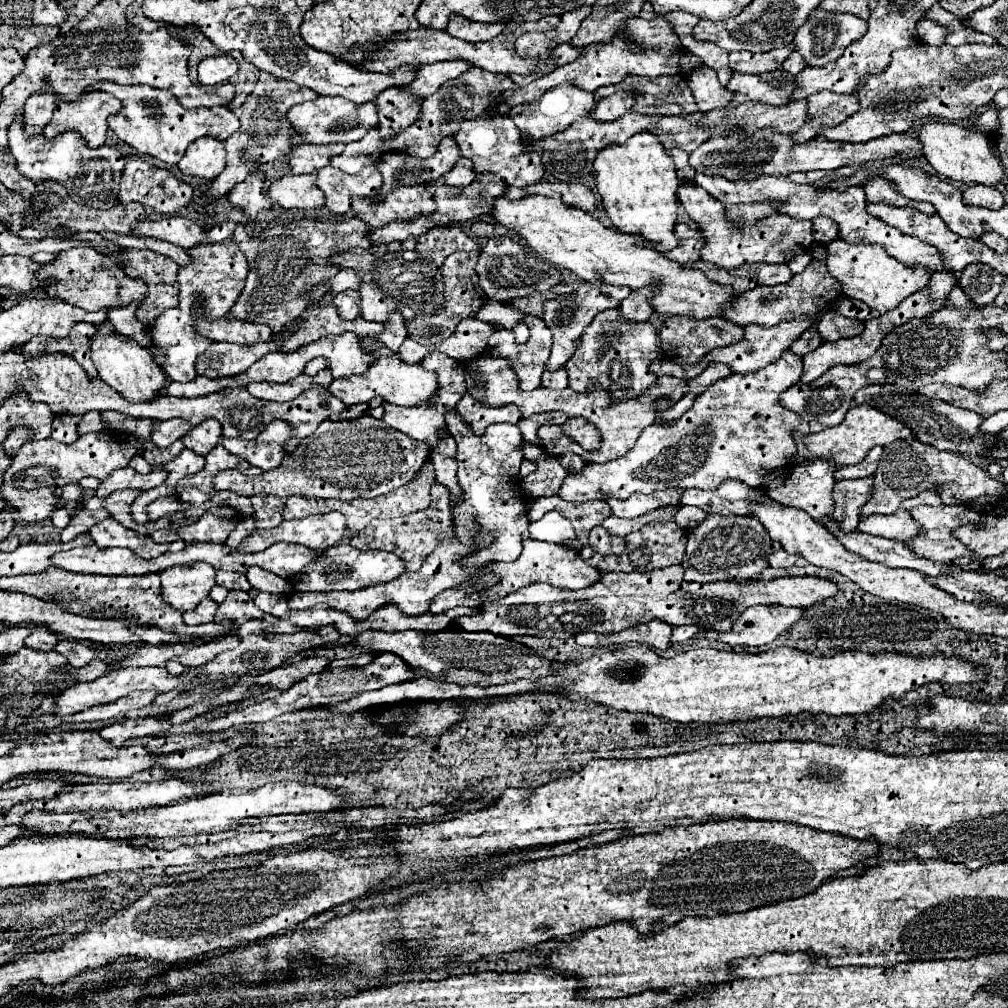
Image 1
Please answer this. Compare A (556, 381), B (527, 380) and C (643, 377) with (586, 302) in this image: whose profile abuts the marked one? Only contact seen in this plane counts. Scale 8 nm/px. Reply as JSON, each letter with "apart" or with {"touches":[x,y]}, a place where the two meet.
{"A":{"touches":[554,370]},"B":{"touches":[551,343]},"C":{"touches":[584,332]}}

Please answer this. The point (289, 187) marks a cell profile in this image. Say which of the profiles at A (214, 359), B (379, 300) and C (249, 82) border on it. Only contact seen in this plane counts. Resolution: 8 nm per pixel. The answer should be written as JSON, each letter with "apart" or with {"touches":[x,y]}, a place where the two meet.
{"A":"apart","B":"apart","C":"apart"}

